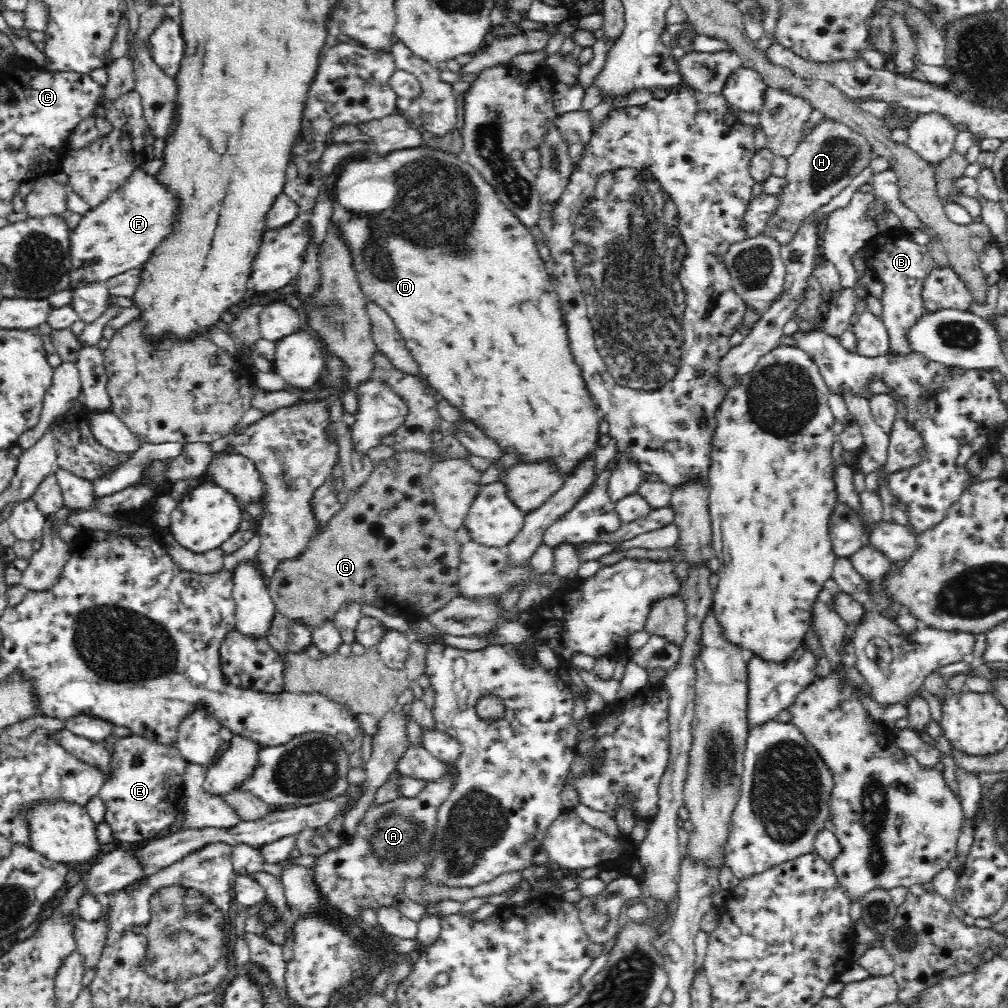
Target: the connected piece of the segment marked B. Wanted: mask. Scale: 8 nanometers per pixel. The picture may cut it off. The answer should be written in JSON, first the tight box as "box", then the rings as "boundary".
{"box":[861,236,938,354],"boundary":[[[888,236],[884,244],[878,240],[870,240],[861,248],[867,272],[878,278],[883,284],[883,294],[880,298],[883,311],[881,321],[886,326],[890,337],[890,351],[895,354],[908,354],[910,345],[906,341],[906,332],[922,316],[926,310],[923,301],[923,286],[925,280],[938,267],[926,245],[918,244],[912,238],[904,236]]]}

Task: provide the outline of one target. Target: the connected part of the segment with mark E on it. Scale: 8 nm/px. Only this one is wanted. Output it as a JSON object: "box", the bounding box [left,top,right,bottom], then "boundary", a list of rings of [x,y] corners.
{"box":[98,735,186,843],"boundary":[[[140,735],[109,742],[110,770],[98,796],[106,805],[104,821],[113,830],[116,843],[152,840],[174,822],[177,804],[184,796],[186,760],[175,746],[162,746]]]}

